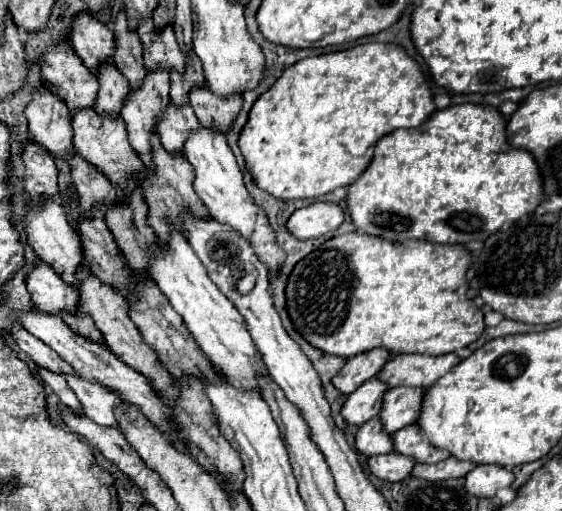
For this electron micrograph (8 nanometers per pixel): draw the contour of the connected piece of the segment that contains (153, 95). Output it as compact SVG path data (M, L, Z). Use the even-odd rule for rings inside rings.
M160 66L156 70L146 68L146 76L142 84L128 92L120 110L120 116L126 122L130 146L140 154L144 164L152 162L148 154L150 132L154 132L156 118L170 98L168 90L170 90L168 72L160 70Z

